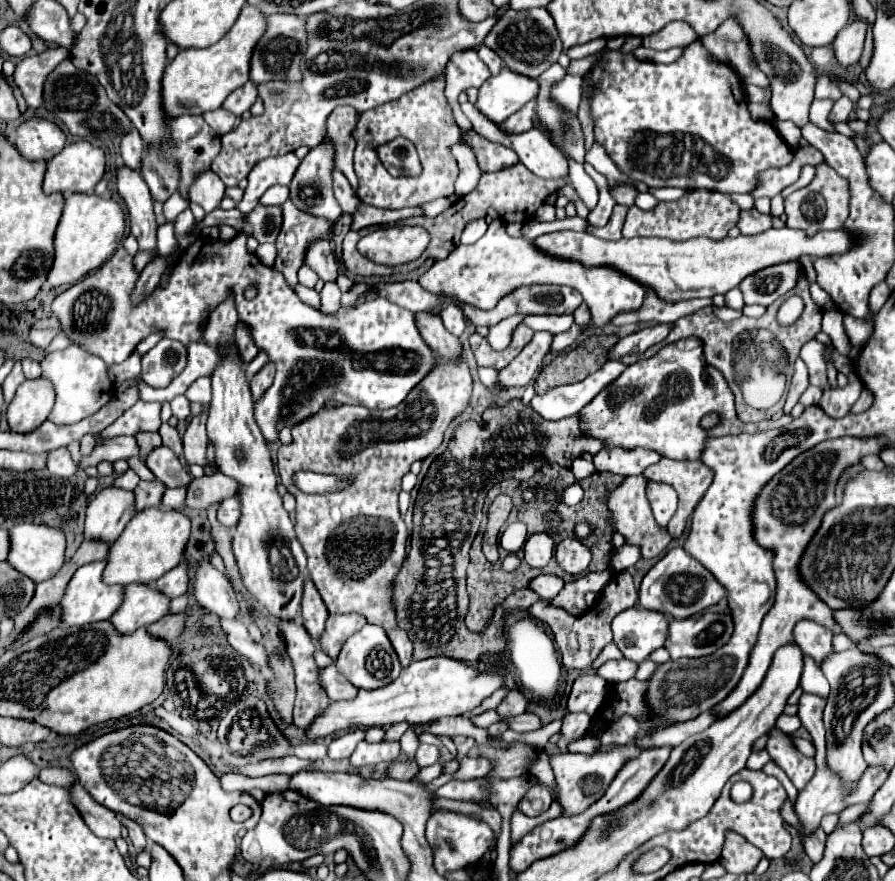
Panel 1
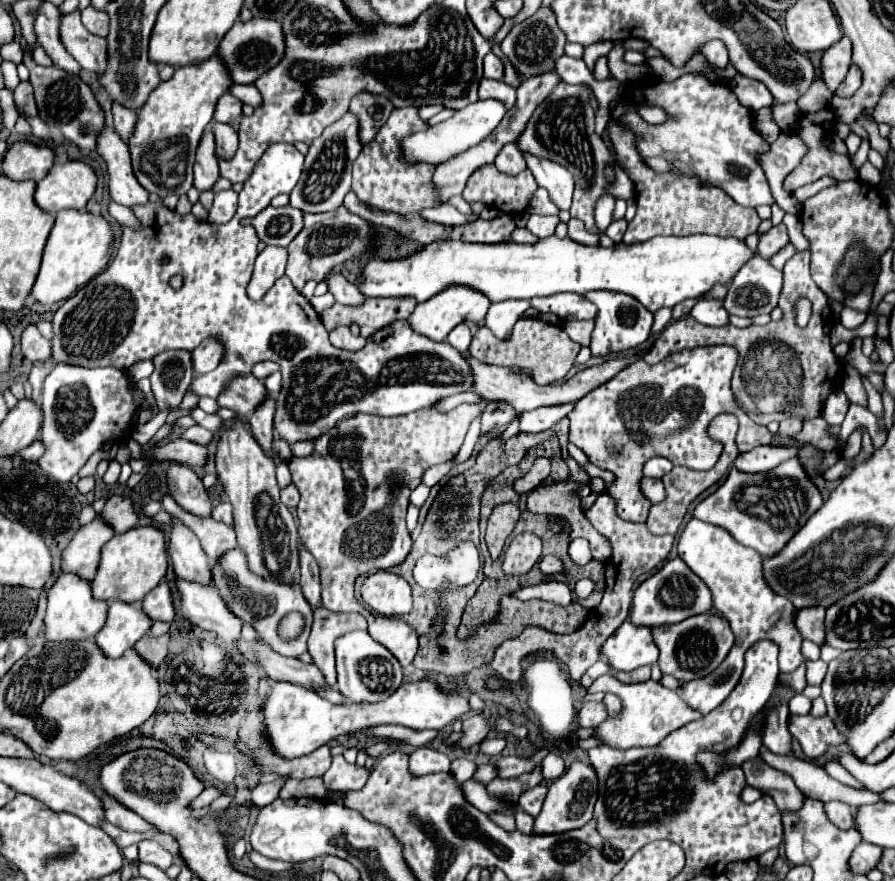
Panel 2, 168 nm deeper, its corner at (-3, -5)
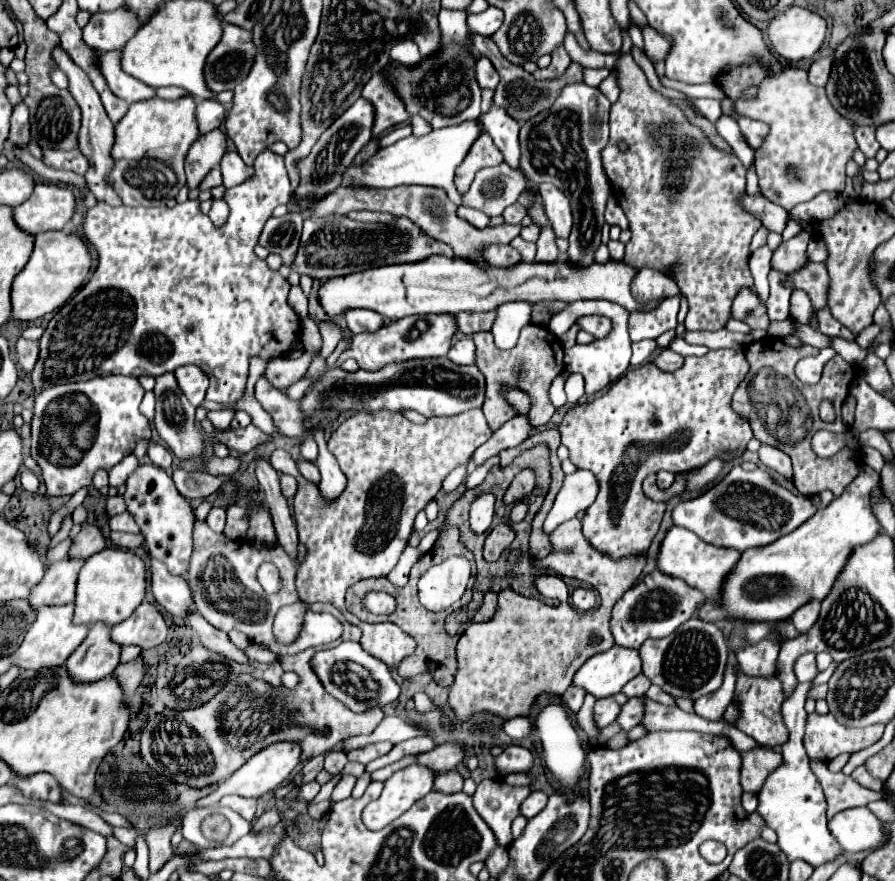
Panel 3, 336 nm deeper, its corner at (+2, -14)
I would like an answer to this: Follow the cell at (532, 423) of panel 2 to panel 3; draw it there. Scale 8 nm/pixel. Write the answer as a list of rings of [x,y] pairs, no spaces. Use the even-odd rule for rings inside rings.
[[[514,417],[510,421],[506,421],[498,431],[492,433],[492,437],[478,447],[478,451],[472,455],[472,461],[476,465],[482,465],[488,457],[498,455],[502,449],[508,447],[518,447],[520,443],[524,443],[530,435],[534,433],[534,427],[530,425],[530,421],[526,417]]]

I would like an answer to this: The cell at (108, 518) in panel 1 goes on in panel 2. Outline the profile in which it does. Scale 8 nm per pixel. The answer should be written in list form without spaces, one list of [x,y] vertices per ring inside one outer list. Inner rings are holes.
[[[95,518],[91,524],[83,526],[61,554],[61,572],[71,572],[91,582],[97,572],[101,548],[111,538],[113,530],[101,518]]]

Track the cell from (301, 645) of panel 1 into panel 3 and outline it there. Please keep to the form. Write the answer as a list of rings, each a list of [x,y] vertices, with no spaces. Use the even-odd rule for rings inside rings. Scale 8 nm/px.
[[[194,519],[194,553],[190,559],[188,581],[192,583],[196,609],[216,629],[220,629],[224,633],[240,631],[252,643],[264,645],[278,657],[296,655],[308,647],[320,647],[320,645],[328,645],[328,643],[336,641],[342,635],[342,623],[330,613],[312,613],[312,611],[306,611],[304,627],[302,627],[296,643],[278,645],[274,641],[274,635],[272,635],[274,615],[278,613],[280,607],[300,601],[294,579],[296,579],[296,567],[292,567],[292,563],[290,563],[288,555],[284,555],[282,547],[272,547],[272,551],[256,551],[256,547],[250,547],[248,541],[228,541],[222,533],[214,533],[206,525],[206,521]],[[264,559],[272,561],[282,573],[280,591],[276,595],[266,595],[266,591],[262,589],[262,585],[256,579],[256,569]]]

